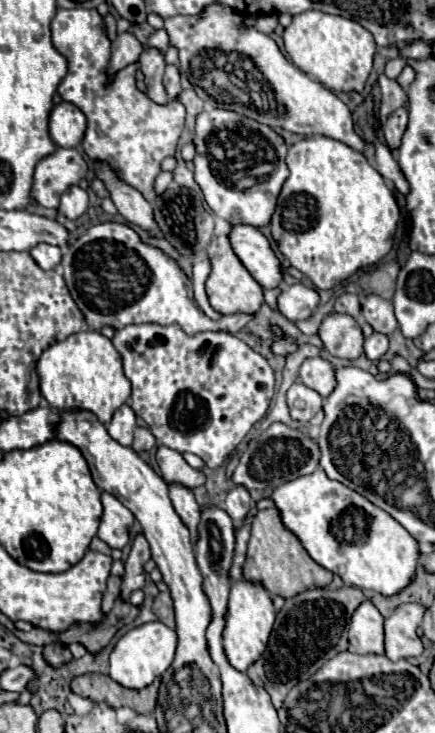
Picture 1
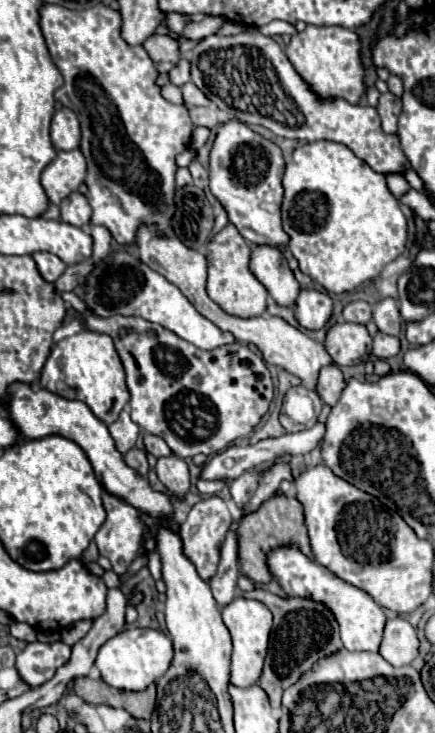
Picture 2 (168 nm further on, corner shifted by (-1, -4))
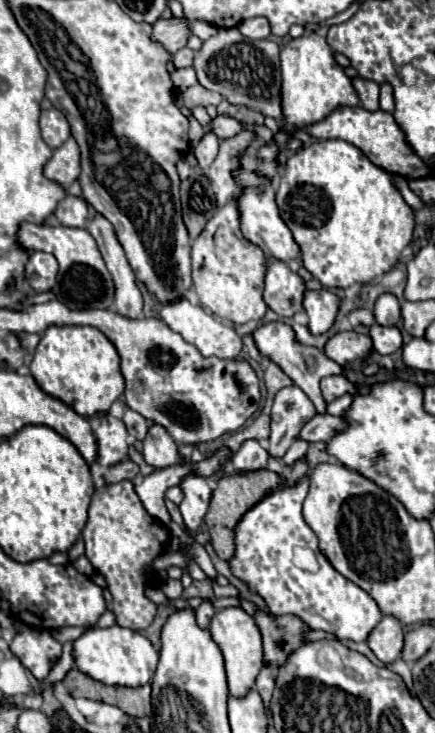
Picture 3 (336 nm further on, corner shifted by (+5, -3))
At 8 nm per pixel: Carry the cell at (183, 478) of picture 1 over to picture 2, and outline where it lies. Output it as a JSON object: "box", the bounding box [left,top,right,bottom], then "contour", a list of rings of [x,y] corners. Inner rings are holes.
{"box":[144,434,172,458],"contour":[[[146,434],[146,436],[144,436],[144,448],[146,448],[146,452],[154,454],[156,458],[160,458],[160,456],[170,456],[170,454],[172,454],[172,450],[168,448],[168,444],[166,444],[162,438],[154,436],[154,434]]]}

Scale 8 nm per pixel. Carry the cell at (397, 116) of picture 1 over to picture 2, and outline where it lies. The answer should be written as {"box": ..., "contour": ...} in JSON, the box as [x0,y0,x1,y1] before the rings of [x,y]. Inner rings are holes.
{"box":[378,92,402,134],"contour":[[[390,92],[380,94],[378,114],[380,114],[380,118],[382,118],[382,128],[384,128],[386,134],[396,134],[400,110],[402,110],[402,100],[400,100],[400,98],[396,98],[396,96],[390,94]]]}

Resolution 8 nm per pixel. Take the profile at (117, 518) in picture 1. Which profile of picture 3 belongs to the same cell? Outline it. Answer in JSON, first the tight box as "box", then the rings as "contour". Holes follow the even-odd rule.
{"box":[82,463,170,631],"contour":[[[98,463],[90,467],[95,491],[88,511],[88,523],[82,531],[86,557],[94,569],[106,577],[108,589],[114,597],[112,611],[116,613],[116,623],[132,631],[142,631],[156,615],[156,605],[144,597],[144,587],[158,579],[154,579],[154,573],[146,573],[146,565],[168,549],[170,533],[166,525],[148,515],[132,481],[106,483],[100,470],[103,469]]]}

